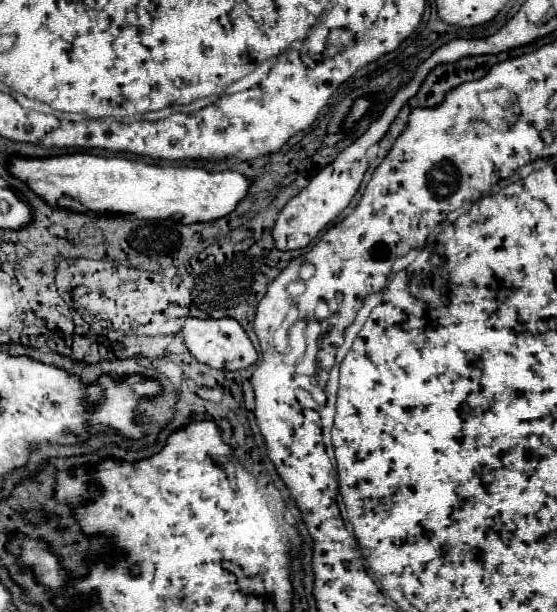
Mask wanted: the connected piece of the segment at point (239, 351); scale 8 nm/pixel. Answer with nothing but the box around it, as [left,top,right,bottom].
[182,318,258,370]

